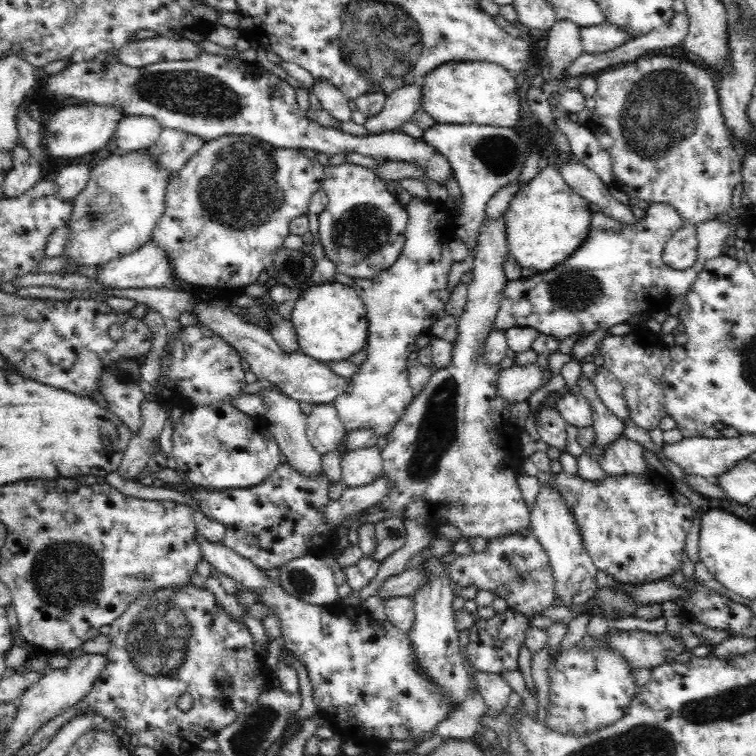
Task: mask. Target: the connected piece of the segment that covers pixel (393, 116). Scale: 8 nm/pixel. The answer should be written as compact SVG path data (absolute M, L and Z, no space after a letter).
M418 78L410 86L402 86L385 98L380 112L367 118L362 124L368 135L399 130L400 125L412 118L421 107L420 87L423 78Z

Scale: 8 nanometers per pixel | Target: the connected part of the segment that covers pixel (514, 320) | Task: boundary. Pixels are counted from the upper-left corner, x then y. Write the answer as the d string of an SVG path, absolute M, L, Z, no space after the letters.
M650 202L642 218L636 218L632 224L619 222L602 212L593 214L590 218L588 236L581 246L578 246L566 260L560 261L552 270L542 272L526 272L517 279L508 279L502 291L499 312L494 329L509 329L512 327L528 327L536 329L539 334L552 336L556 340L570 338L573 334L584 336L594 330L605 330L610 327L628 323L631 318L657 312L667 312L678 296L684 296L702 272L705 262L724 255L724 244L734 230L722 220L704 220L696 224L696 239L698 249L696 261L692 266L677 271L662 261L666 242L685 226L685 219L674 206L662 202Z

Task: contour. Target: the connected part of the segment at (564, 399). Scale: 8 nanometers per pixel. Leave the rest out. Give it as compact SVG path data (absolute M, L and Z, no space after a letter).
M565 393L552 404L560 418L566 424L572 424L576 428L587 427L592 424L592 411L588 402L578 393Z

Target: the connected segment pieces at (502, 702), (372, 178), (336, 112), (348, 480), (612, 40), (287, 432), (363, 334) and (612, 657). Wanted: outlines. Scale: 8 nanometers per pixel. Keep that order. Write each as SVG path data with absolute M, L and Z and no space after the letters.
M477 672L477 688L484 697L486 705L491 709L488 716L497 717L502 713L513 689L508 684L505 676L493 672Z
M343 163L335 166L325 165L325 176L322 188L324 188L328 194L329 202L326 208L318 214L318 235L315 237L316 240L319 240L320 245L322 245L322 252L324 257L330 262L334 263L336 272L344 274L344 276L350 276L353 279L362 279L362 280L372 280L382 274L382 272L388 270L396 260L401 256L402 250L405 246L406 241L406 230L409 222L408 212L399 200L390 192L386 184L382 183L376 174L372 171L368 171L368 168L362 167L362 165L353 165L350 163Z
M313 78L310 92L318 98L322 108L338 121L350 120L349 100L342 91L338 90L330 81L326 79Z
M373 448L343 452L341 481L350 488L368 486L383 474L381 451Z
M608 21L604 24L582 28L582 47L587 53L603 53L614 50L632 39L632 33Z
M260 391L264 395L264 401L268 405L268 412L265 414L265 418L268 419L269 428L274 438L278 441L279 450L282 456L286 458L285 464L289 464L290 468L297 471L302 475L302 478L318 478L322 473L321 458L314 452L314 449L310 447L310 443L307 439L306 427L307 427L307 415L302 412L298 401L288 398L283 392L279 391Z
M338 281L312 283L302 289L290 312L299 352L322 363L346 359L367 339L368 320L362 297L354 287Z
M576 646L568 653L555 657L556 663L552 664L550 669L552 706L548 718L544 721L550 730L569 736L580 736L586 732L596 732L596 728L606 728L624 716L626 707L630 706L630 700L638 692L638 688L634 685L632 672L626 667L624 659L618 656L618 653L600 649L598 646L590 651L584 651Z

